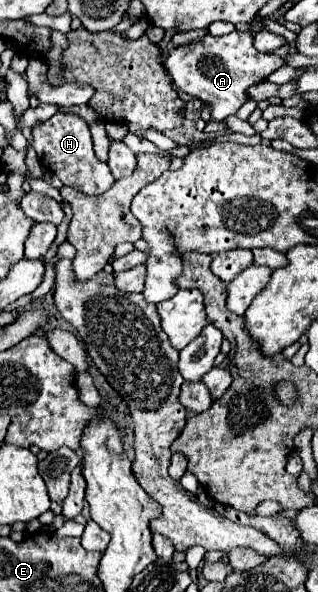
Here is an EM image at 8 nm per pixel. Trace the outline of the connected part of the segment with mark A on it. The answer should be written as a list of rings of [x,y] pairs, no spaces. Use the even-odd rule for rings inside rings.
[[[233,31],[223,37],[213,37],[207,33],[189,45],[173,47],[163,63],[177,91],[195,95],[203,103],[211,105],[211,121],[223,121],[229,115],[235,115],[237,109],[247,101],[247,89],[265,81],[275,69],[283,67],[281,57],[259,53],[253,47],[251,33],[247,31]]]

